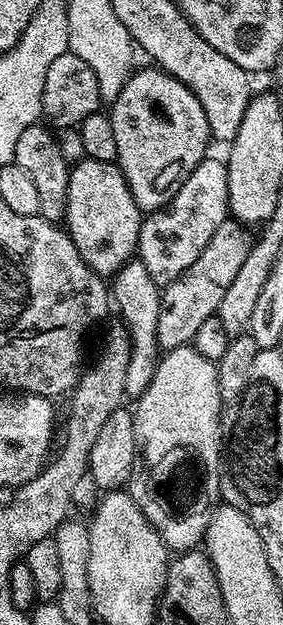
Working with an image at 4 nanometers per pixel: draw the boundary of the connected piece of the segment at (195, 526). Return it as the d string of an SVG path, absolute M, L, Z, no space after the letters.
M187 344L164 353L164 355L158 359L157 369L151 378L151 386L147 386L147 390L143 390L143 394L136 397L135 404L137 404L137 408L134 407L132 413L133 425L135 426L135 442L137 443L137 463L133 473L129 476L127 491L129 495L133 497L134 502L139 506L139 510L143 510L143 514L147 518L149 525L163 538L166 548L177 554L196 549L198 545L204 541L205 531L213 517L213 510L221 500L221 473L223 471L221 413L223 411L223 401L219 394L219 378L217 377L216 363L207 358L203 358L203 354L199 354L199 350L195 350L192 346Z

